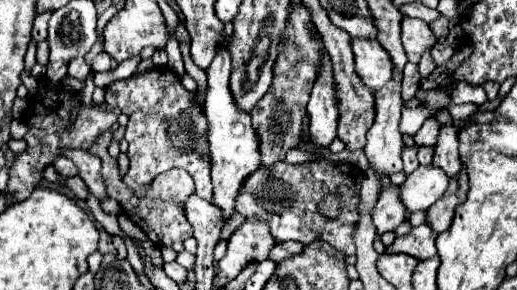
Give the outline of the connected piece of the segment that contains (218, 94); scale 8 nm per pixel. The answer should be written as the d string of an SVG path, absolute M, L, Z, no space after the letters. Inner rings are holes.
M231 22L225 24L225 44L211 62L207 72L209 92L205 96L205 114L209 120L209 154L211 154L211 178L215 188L213 204L219 206L225 214L225 220L235 212L235 196L241 188L241 182L259 168L261 164L261 152L259 152L259 132L251 124L251 112L243 112L235 100L231 100L231 88L227 88L227 80L231 78L231 56L227 50L227 42L231 38Z

